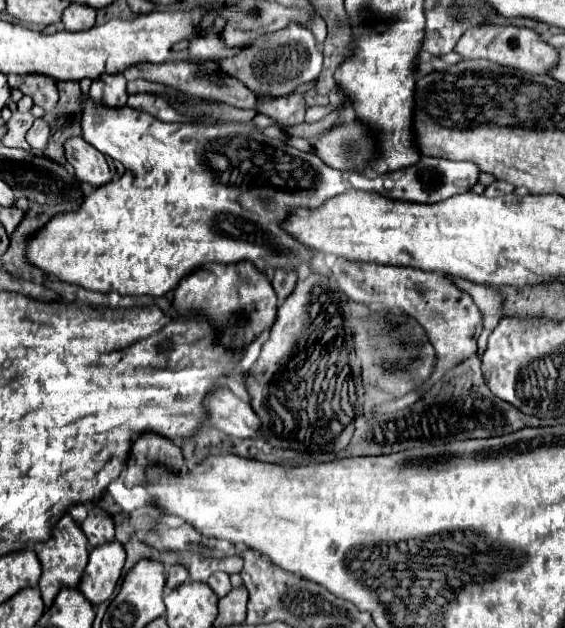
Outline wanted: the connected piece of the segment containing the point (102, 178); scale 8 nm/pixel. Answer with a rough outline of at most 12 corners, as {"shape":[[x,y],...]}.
{"shape":[[82,137],[66,141],[66,159],[80,181],[100,187],[114,179],[106,155]]}

